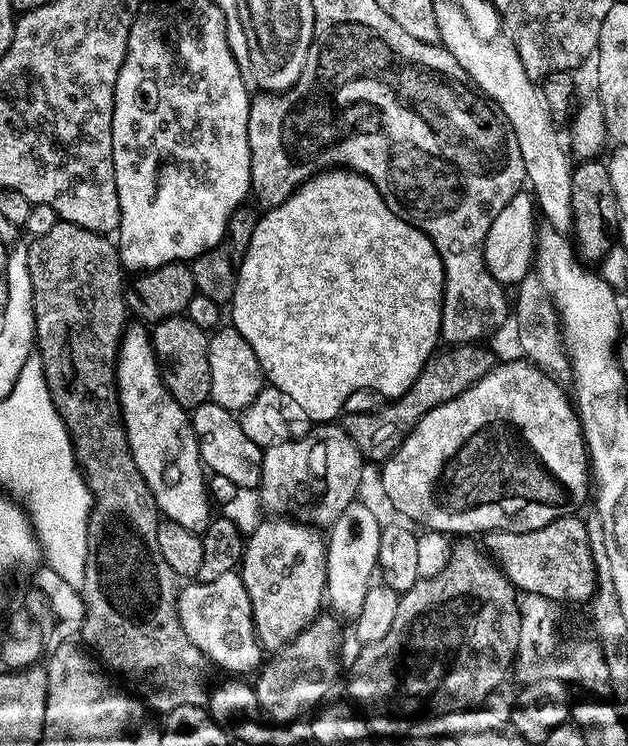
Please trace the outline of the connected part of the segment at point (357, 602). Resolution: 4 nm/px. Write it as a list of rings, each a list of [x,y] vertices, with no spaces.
[[[362,500],[352,501],[330,526],[330,534],[328,533],[326,540],[328,548],[325,591],[327,603],[334,608],[332,610],[337,617],[354,620],[361,612],[362,603],[378,568],[381,529],[381,522],[378,522],[373,510],[362,503]]]

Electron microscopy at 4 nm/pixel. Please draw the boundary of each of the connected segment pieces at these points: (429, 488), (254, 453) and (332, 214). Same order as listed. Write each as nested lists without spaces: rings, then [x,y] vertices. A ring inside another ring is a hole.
[[[523,358],[512,360],[509,364],[497,363],[491,371],[480,379],[474,386],[470,386],[458,398],[446,402],[442,406],[434,406],[434,410],[424,413],[415,424],[411,425],[412,432],[403,437],[396,452],[389,460],[383,461],[380,472],[380,488],[384,496],[405,516],[405,521],[413,520],[424,530],[453,534],[452,532],[464,532],[460,534],[472,534],[478,532],[485,534],[490,532],[528,532],[538,530],[559,520],[563,516],[575,516],[580,512],[584,499],[590,496],[590,457],[588,445],[584,435],[584,428],[580,425],[580,417],[574,407],[573,401],[559,388],[557,381],[547,372],[528,363]]]
[[[209,400],[191,411],[190,419],[199,442],[200,458],[211,472],[230,479],[240,489],[257,489],[261,478],[263,449],[243,433],[235,413]]]
[[[333,168],[311,176],[289,200],[277,208],[267,209],[257,219],[256,229],[250,238],[246,258],[240,267],[238,286],[234,290],[234,298],[230,305],[232,311],[230,324],[254,350],[263,375],[271,387],[282,390],[282,394],[290,394],[290,398],[294,398],[294,402],[298,402],[298,406],[306,410],[306,414],[313,422],[332,422],[345,411],[344,403],[363,388],[393,398],[402,397],[411,390],[413,382],[420,377],[426,362],[432,359],[441,343],[440,323],[443,301],[444,263],[434,242],[430,242],[430,238],[422,230],[398,218],[398,214],[394,214],[394,210],[386,206],[382,194],[376,189],[372,180],[367,180],[365,176],[347,168]]]

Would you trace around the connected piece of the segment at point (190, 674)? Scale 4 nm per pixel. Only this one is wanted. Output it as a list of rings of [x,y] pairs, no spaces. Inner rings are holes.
[[[59,222],[48,234],[31,241],[32,244],[28,248],[28,269],[30,270],[30,286],[32,287],[32,315],[36,317],[34,344],[38,349],[38,355],[44,367],[50,398],[54,402],[54,406],[58,410],[58,414],[72,439],[72,448],[76,451],[76,465],[80,467],[80,471],[84,474],[84,480],[87,482],[89,490],[92,491],[92,517],[88,519],[86,578],[82,589],[85,616],[78,635],[79,639],[99,657],[105,669],[111,670],[117,677],[119,677],[118,675],[125,676],[137,688],[135,691],[138,693],[139,699],[153,713],[167,714],[178,710],[178,706],[207,705],[210,699],[210,685],[208,686],[209,665],[206,663],[202,650],[186,636],[186,632],[179,622],[179,614],[176,609],[178,577],[174,574],[174,570],[170,570],[170,566],[166,566],[166,558],[162,558],[162,554],[158,550],[158,526],[162,519],[162,513],[156,507],[156,499],[152,497],[150,486],[146,486],[146,482],[134,462],[128,439],[124,433],[124,422],[120,418],[120,398],[116,395],[116,353],[120,350],[120,340],[123,338],[124,329],[130,320],[130,308],[126,300],[124,304],[123,274],[125,275],[125,273],[122,271],[120,254],[117,245],[113,241],[111,244],[108,240],[111,239],[99,232],[91,232],[77,224]]]

